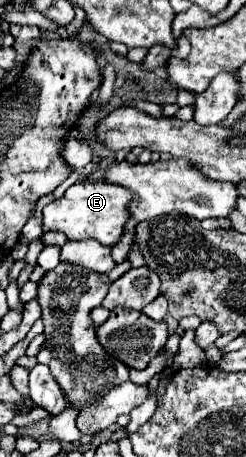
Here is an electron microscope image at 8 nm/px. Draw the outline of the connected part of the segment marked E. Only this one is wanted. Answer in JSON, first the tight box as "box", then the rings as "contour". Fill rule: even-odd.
{"box":[44,182,130,246],"contour":[[[80,182],[70,186],[62,198],[44,206],[44,230],[60,230],[70,240],[94,238],[104,246],[114,246],[124,234],[124,226],[130,218],[126,206],[130,204],[130,190],[110,182]]]}

